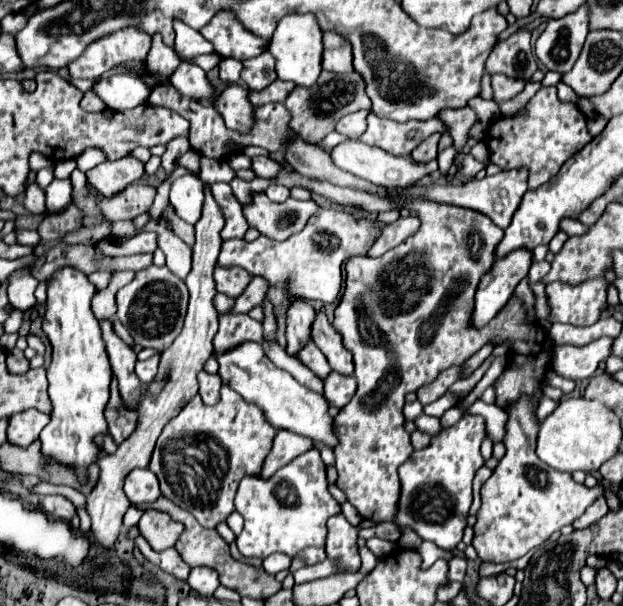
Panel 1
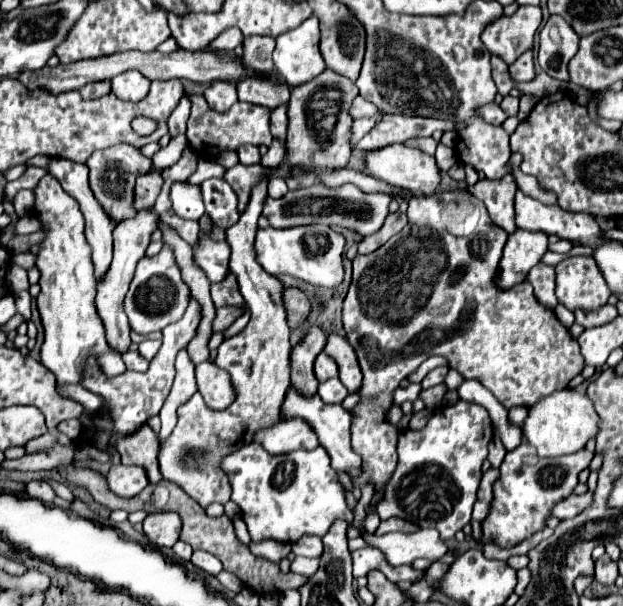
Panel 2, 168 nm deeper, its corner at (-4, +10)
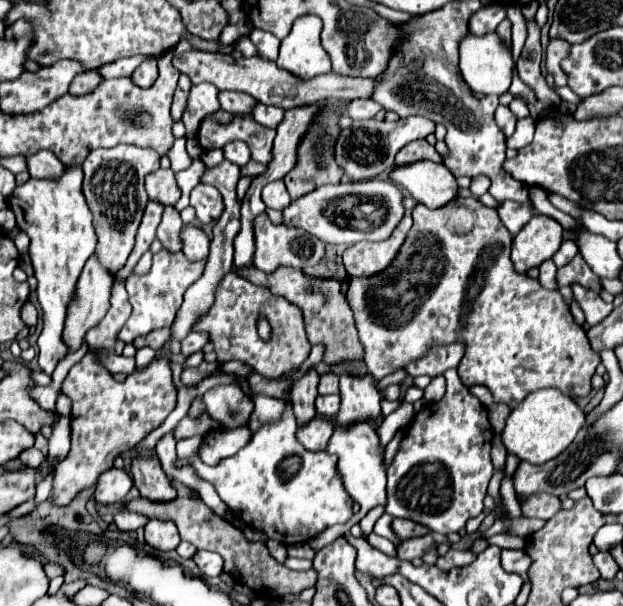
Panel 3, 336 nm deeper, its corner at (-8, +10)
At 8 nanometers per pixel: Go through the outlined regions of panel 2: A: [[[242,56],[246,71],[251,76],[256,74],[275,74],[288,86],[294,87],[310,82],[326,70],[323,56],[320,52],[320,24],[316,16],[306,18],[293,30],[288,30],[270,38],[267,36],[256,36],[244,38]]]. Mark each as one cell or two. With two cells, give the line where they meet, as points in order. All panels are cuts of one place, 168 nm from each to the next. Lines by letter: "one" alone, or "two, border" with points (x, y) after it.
A: two, border (276, 39), (271, 55), (274, 72)

